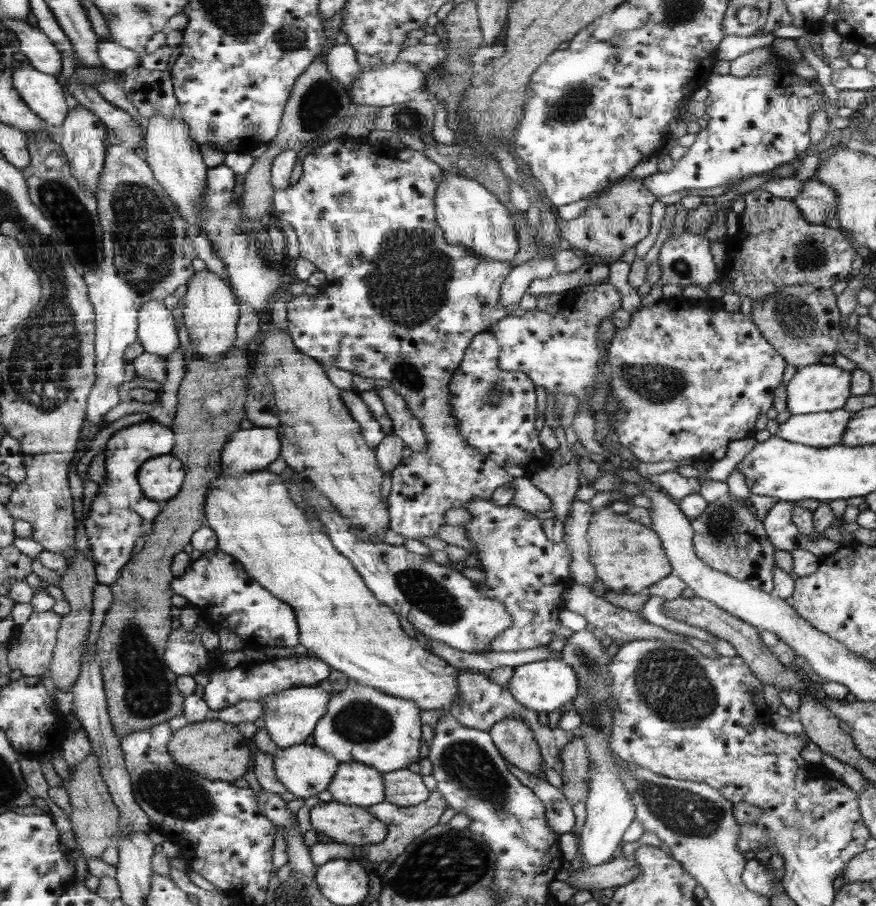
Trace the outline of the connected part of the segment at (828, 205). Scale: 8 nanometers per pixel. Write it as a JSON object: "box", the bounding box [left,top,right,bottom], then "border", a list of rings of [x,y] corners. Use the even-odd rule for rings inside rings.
{"box":[793,178,837,225],"border":[[[816,178],[805,181],[801,193],[793,201],[808,222],[820,225],[824,224],[826,216],[835,216],[837,209],[837,194]]]}

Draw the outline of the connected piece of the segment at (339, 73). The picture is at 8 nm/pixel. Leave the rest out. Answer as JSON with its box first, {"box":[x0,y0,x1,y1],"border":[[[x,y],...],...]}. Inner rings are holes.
{"box":[326,43,361,92],"border":[[[347,43],[328,48],[326,65],[328,65],[328,72],[332,74],[332,79],[336,79],[347,92],[361,68],[356,61],[356,51]]]}

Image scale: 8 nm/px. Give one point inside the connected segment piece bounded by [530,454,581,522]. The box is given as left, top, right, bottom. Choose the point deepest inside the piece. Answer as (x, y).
(560, 484)

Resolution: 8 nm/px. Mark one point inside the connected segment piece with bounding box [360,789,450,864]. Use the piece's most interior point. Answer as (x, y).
(406, 824)

